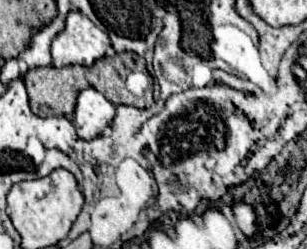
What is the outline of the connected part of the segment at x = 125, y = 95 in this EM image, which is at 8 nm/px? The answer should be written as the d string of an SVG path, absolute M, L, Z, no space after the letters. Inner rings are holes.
M132 52L118 54L118 66L116 66L116 60L114 60L114 68L112 68L112 62L108 62L104 58L102 62L96 62L96 66L92 66L92 68L84 68L84 66L54 68L54 66L48 66L48 68L30 70L30 72L24 74L24 82L26 82L26 88L28 88L28 96L30 96L30 108L38 116L70 116L76 108L76 96L84 88L96 88L112 104L128 104L128 106L136 106L136 108L150 108L152 102L154 102L152 100L152 84L150 84L150 90L146 90L140 98L126 90L126 78L132 70L140 70L140 72L148 74L146 62Z

